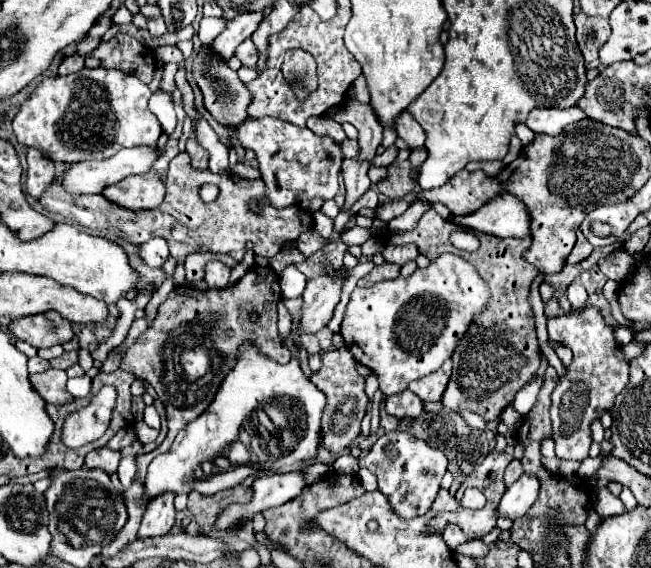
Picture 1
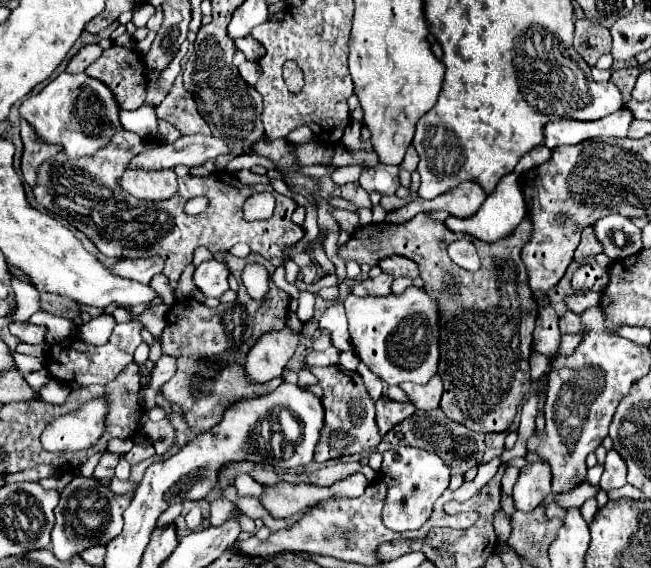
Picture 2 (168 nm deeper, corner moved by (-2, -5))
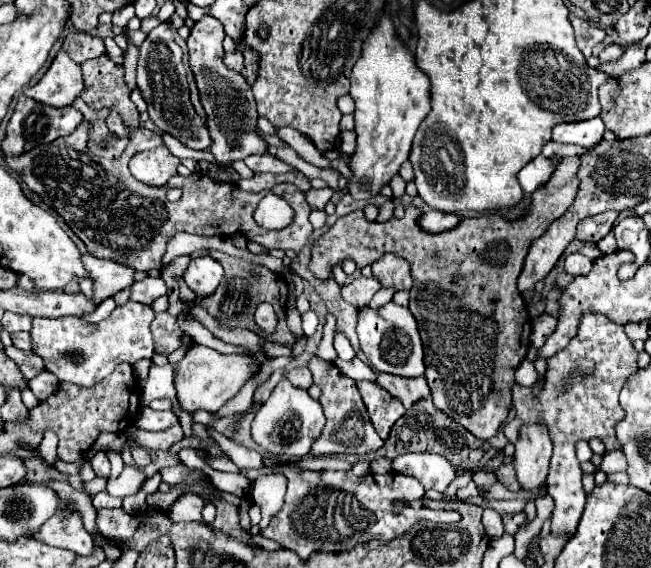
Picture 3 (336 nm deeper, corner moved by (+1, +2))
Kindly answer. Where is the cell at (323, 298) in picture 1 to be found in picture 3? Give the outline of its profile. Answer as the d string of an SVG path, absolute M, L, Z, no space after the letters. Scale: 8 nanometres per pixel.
M194 343L186 357L174 365L174 385L178 391L180 405L192 413L196 409L206 409L210 413L216 413L226 401L230 401L242 385L256 375L260 369L260 363L248 355L248 353L234 353L234 355L222 355L210 347L204 347L200 343Z

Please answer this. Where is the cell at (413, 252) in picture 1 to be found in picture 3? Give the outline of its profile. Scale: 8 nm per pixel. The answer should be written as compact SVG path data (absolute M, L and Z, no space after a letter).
M384 253L372 265L372 273L380 279L382 287L394 285L400 291L400 289L410 289L410 285L412 285L408 261L404 261L398 255L392 255L392 253Z

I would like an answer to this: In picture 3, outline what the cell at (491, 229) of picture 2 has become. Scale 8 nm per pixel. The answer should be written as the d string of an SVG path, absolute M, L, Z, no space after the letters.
M426 211L424 217L420 217L420 225L424 225L424 229L428 229L430 233L440 233L440 231L448 231L452 227L456 227L462 219L458 215L452 213L440 213L440 211Z

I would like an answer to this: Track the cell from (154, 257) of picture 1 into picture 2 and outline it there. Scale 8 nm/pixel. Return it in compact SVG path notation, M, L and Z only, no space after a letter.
M137 258L137 260L119 260L113 264L111 274L119 278L137 280L141 284L149 284L149 280L163 270L163 260L159 258Z

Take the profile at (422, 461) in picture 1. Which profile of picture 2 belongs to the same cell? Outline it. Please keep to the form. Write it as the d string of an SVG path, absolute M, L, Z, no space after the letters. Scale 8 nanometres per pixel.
M397 446L385 452L385 462L381 466L379 478L389 486L383 508L383 522L387 528L395 532L405 532L405 530L417 530L429 520L435 500L449 486L449 468L435 452Z

